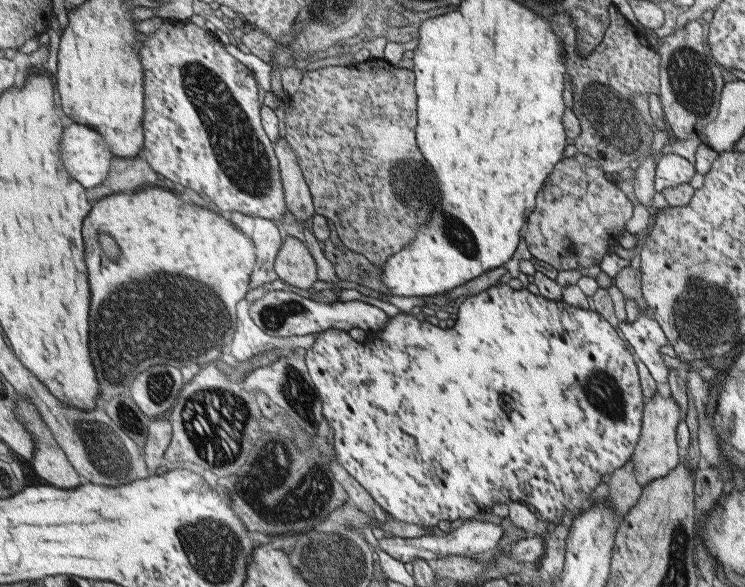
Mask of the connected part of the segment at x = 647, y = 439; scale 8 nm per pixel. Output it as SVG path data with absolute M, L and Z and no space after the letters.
M657 392L650 402L646 402L645 422L643 422L641 438L638 439L635 453L630 458L630 462L634 463L635 466L636 478L642 486L666 476L679 465L676 428L678 428L681 420L682 412L671 396L664 398Z

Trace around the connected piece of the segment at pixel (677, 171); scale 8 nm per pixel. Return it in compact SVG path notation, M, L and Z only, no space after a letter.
M674 153L659 154L657 157L654 188L661 192L679 184L688 184L695 172L695 166L686 158Z

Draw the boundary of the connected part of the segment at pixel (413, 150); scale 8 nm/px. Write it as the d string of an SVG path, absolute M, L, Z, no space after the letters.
M368 59L362 63L354 62L347 66L329 66L310 72L308 71L304 77L302 88L296 96L282 95L284 135L289 138L289 141L294 146L298 146L298 154L302 154L302 162L306 162L306 170L310 170L310 182L314 182L316 194L315 203L317 204L317 214L323 214L332 220L346 248L356 251L362 254L362 256L366 256L372 264L380 268L392 255L404 250L411 243L413 236L417 234L419 224L427 224L432 210L438 206L440 196L442 196L440 186L436 184L436 174L426 164L424 154L422 154L422 150L418 146L416 133L418 105L416 82L417 78L413 70L394 66L384 59Z

